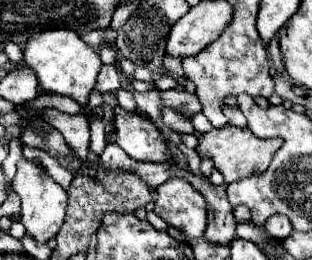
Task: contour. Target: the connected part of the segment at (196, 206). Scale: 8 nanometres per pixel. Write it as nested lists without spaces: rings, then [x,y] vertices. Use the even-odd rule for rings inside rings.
[[[171,178],[157,186],[155,212],[187,238],[201,236],[207,224],[207,204],[203,196],[183,178]]]

